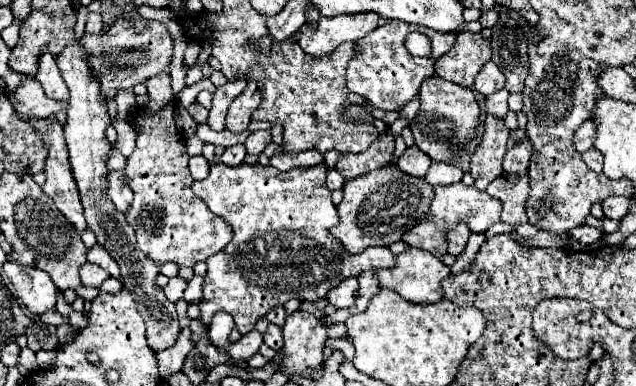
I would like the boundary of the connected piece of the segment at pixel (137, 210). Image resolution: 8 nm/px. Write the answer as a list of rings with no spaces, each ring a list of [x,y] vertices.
[[[159,72],[157,76],[149,78],[145,82],[147,90],[149,90],[149,104],[145,108],[139,108],[135,120],[133,120],[133,126],[137,130],[137,148],[135,152],[127,158],[127,178],[131,180],[131,190],[135,192],[135,200],[131,202],[129,210],[127,210],[127,222],[131,226],[135,226],[135,236],[137,236],[137,244],[141,248],[141,252],[153,260],[157,266],[163,266],[167,262],[175,262],[179,268],[183,266],[193,266],[195,262],[201,262],[201,260],[207,260],[209,256],[221,252],[227,242],[231,242],[233,238],[233,230],[231,226],[215,216],[207,206],[205,202],[193,194],[191,190],[191,184],[193,184],[193,178],[189,174],[189,154],[185,152],[185,142],[175,126],[175,100],[173,100],[173,94],[171,94],[171,76],[167,72]]]

